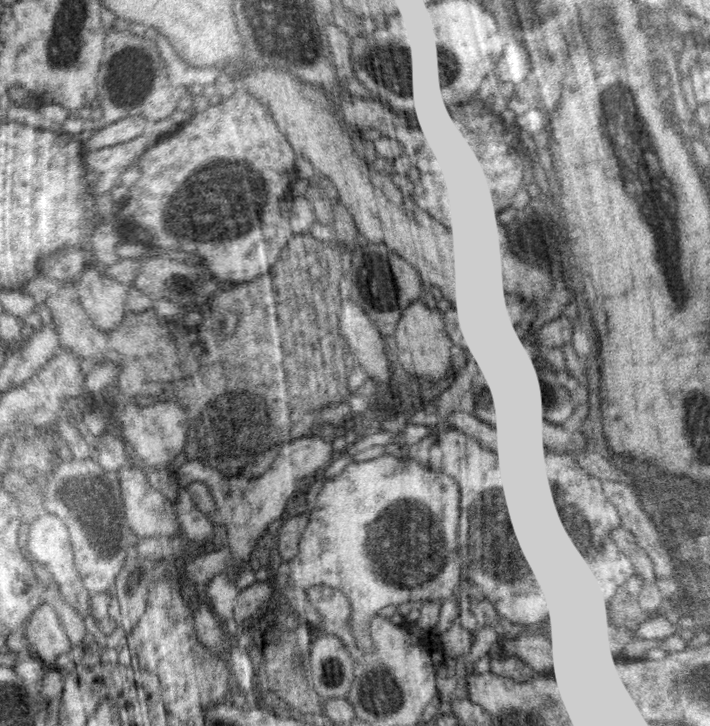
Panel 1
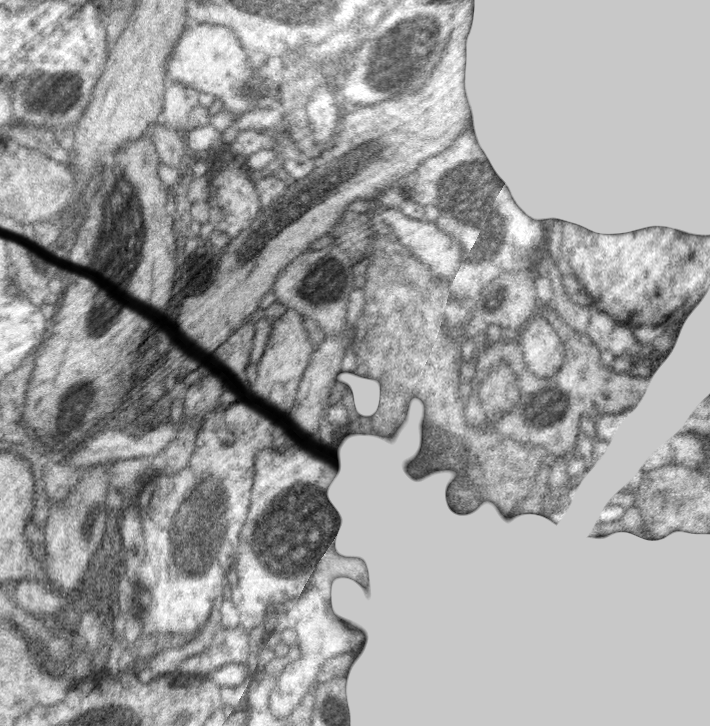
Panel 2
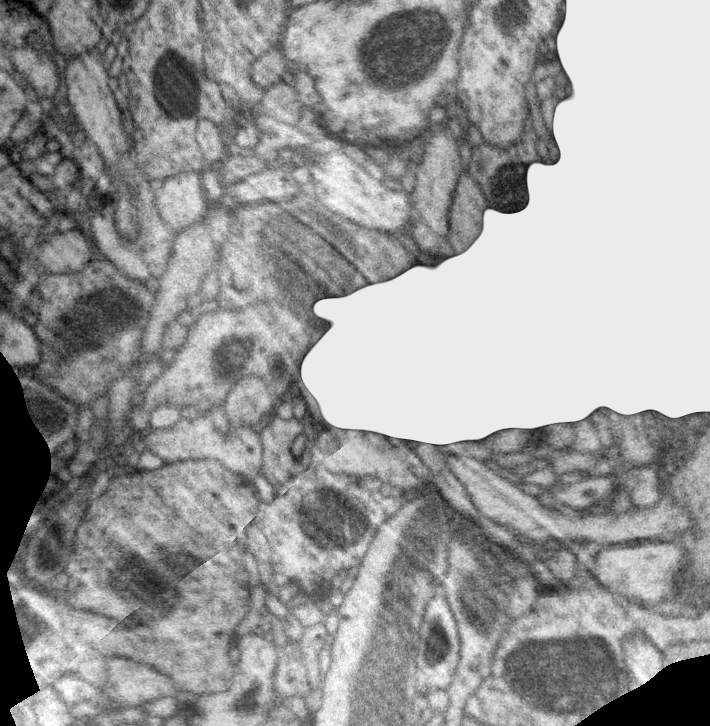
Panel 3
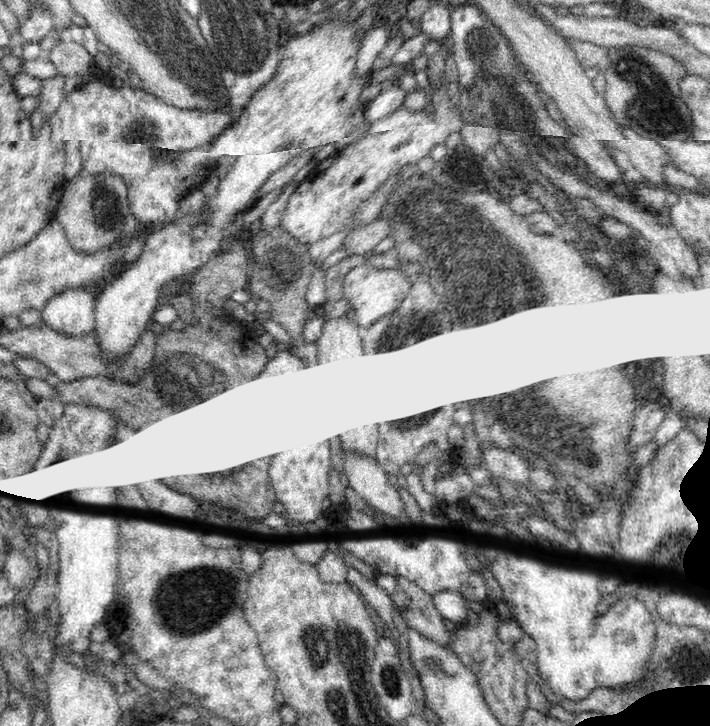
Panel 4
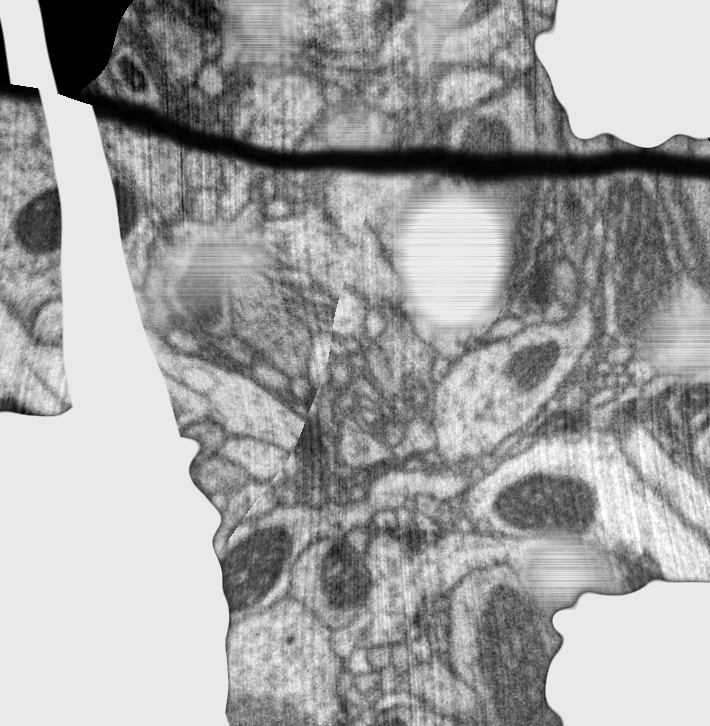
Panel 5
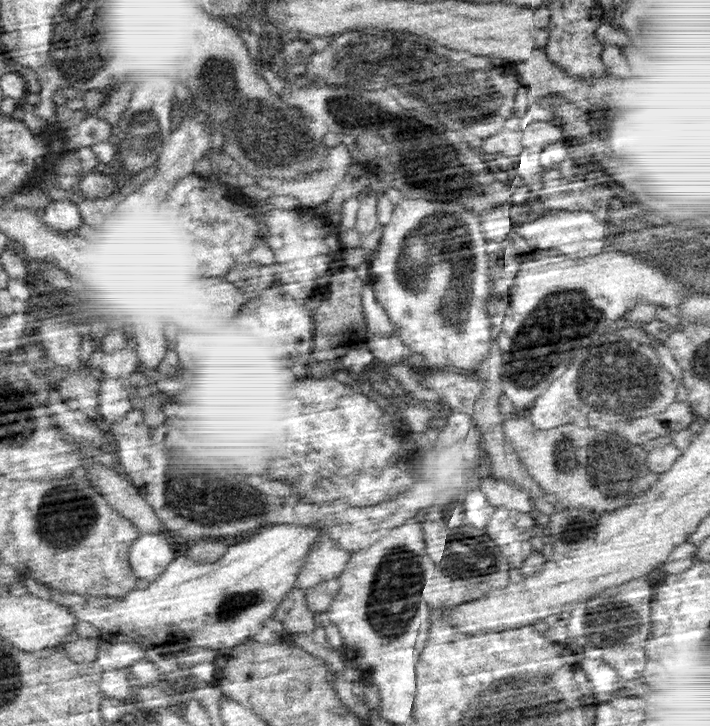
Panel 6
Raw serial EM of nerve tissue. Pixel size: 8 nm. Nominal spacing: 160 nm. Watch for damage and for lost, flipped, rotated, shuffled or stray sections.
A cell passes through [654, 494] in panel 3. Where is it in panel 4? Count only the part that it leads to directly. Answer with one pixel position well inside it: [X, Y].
[436, 20]

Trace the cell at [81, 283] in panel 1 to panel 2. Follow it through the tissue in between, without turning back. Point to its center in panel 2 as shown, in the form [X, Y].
[541, 351]

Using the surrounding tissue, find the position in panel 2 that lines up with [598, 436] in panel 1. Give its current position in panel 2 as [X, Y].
[162, 414]

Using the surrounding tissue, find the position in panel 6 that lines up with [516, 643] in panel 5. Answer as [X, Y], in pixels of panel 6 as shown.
[616, 462]

